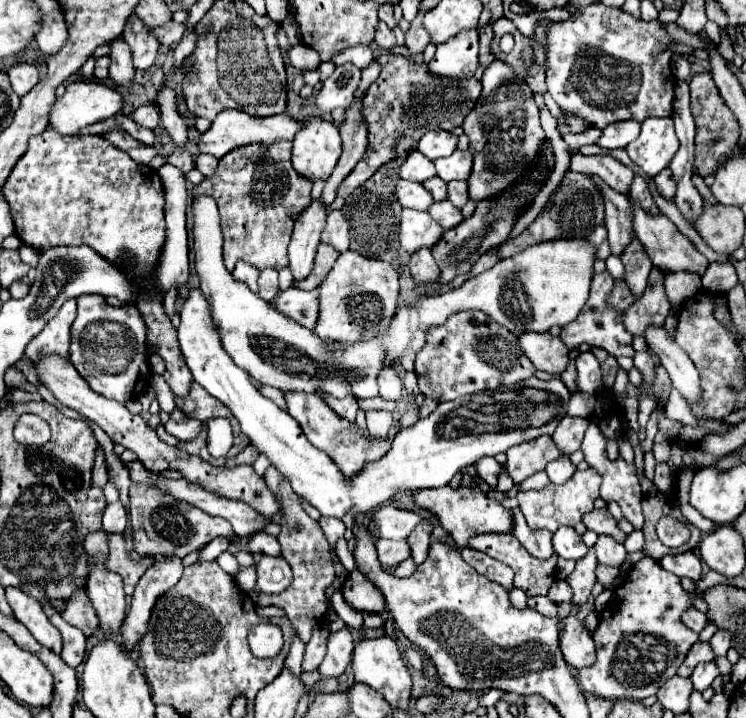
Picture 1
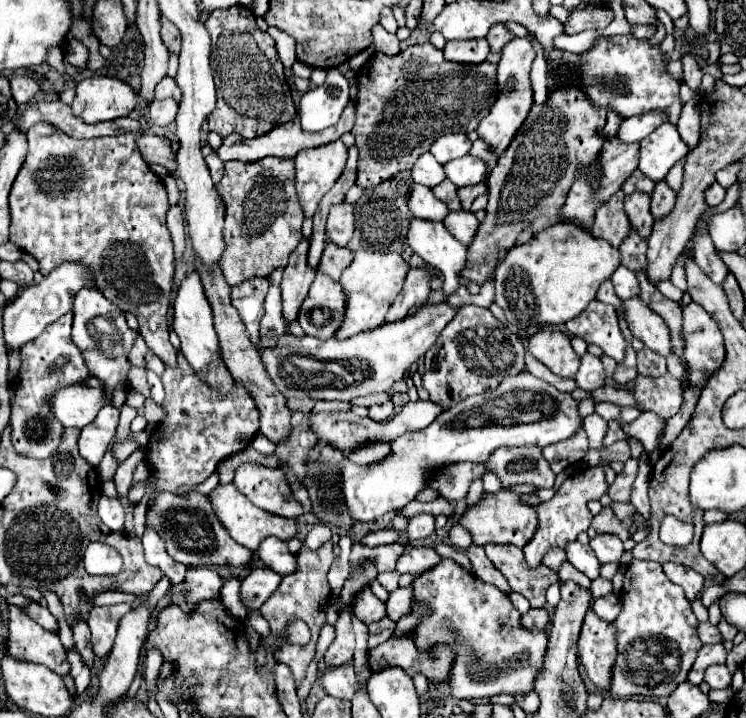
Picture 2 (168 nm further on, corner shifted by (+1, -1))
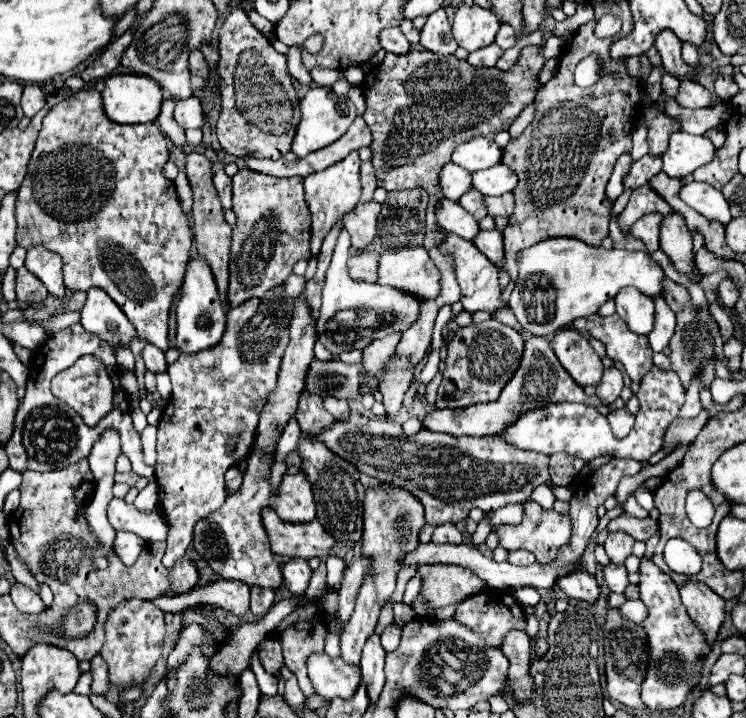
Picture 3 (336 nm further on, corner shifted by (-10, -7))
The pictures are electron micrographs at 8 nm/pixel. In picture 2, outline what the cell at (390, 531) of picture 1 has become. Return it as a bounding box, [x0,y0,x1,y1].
[405,514,435,542]

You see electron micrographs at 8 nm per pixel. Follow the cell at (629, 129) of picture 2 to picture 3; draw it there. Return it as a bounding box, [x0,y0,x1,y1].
[666,98,730,134]

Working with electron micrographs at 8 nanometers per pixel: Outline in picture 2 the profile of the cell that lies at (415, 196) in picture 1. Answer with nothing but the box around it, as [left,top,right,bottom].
[407,184,449,222]

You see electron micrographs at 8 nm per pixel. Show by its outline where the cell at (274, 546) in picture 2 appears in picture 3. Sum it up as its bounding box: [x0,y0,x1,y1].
[282,558,312,596]

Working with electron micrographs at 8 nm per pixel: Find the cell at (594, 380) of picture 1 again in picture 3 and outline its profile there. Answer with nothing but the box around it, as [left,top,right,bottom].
[596,366,622,404]

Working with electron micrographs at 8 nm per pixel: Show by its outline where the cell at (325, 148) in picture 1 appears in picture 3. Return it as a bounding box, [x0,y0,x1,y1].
[304,152,360,254]

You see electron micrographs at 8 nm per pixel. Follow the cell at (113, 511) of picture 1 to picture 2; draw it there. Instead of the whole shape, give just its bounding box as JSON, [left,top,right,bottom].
[99,496,123,532]

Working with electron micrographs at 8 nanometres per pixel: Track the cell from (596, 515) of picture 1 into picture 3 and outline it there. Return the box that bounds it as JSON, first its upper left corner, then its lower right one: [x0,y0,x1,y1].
[608,514,658,542]

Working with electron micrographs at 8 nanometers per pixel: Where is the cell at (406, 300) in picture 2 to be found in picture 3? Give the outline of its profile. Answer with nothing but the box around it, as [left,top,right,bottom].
[364,332,402,374]

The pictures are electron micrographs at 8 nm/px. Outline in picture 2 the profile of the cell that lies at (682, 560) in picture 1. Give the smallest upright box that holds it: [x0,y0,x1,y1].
[663,564,705,602]

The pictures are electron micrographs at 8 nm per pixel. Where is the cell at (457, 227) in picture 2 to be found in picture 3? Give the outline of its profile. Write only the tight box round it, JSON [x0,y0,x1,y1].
[472,230,504,266]

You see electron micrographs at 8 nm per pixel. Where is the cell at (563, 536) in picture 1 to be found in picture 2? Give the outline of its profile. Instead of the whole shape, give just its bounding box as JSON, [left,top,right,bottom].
[567,542,601,580]

